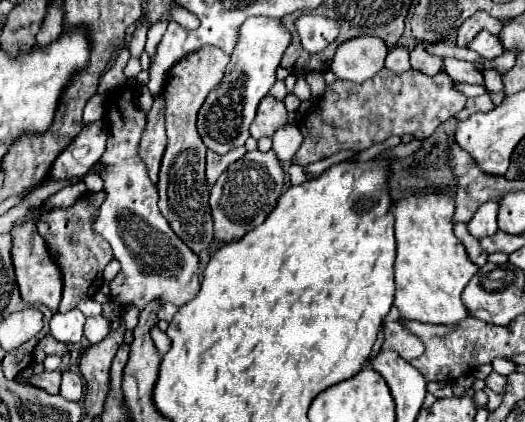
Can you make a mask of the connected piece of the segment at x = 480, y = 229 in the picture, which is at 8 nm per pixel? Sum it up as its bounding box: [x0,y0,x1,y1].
[468,201,498,237]

